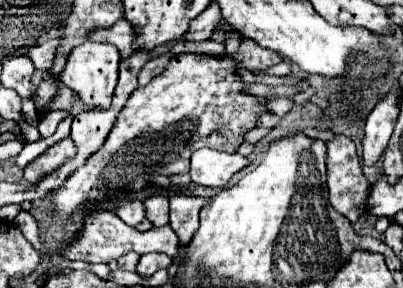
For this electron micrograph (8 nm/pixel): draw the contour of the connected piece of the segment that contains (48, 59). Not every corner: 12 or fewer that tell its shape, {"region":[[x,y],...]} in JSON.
{"region":[[59,39],[31,47],[27,55],[37,69],[55,61]]}

